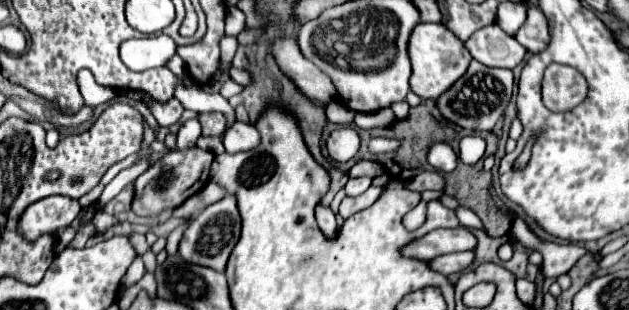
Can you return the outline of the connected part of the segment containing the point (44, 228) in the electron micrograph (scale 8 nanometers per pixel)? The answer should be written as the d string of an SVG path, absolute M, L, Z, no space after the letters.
M48 196L28 206L18 220L18 232L26 242L36 242L44 234L54 234L60 228L70 226L80 214L82 206L78 200L68 196Z

